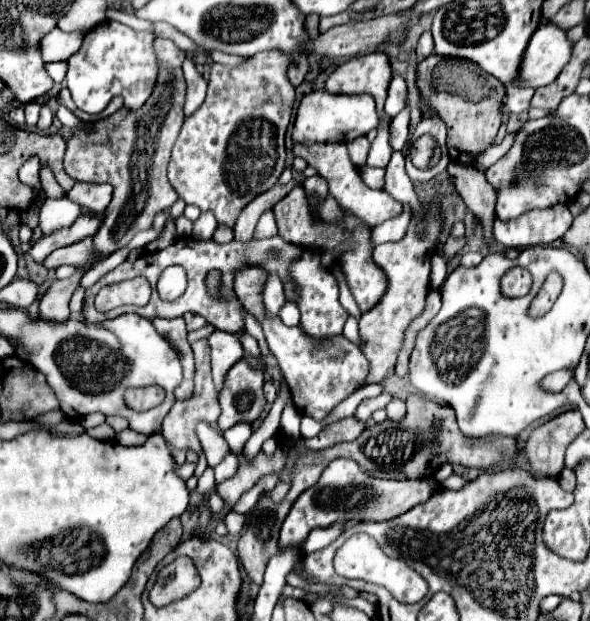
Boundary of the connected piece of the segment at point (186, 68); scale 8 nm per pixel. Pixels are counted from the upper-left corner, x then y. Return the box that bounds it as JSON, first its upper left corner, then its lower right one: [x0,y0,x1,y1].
[183,57,207,115]

